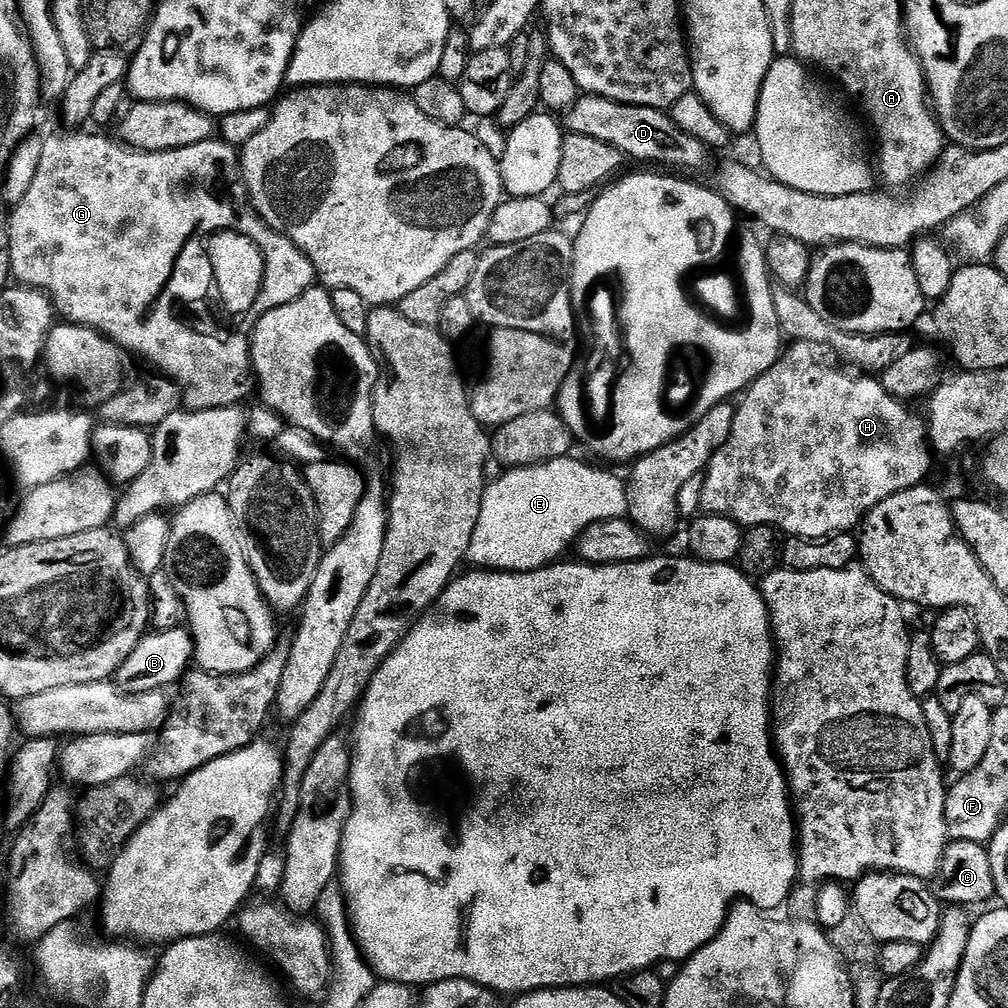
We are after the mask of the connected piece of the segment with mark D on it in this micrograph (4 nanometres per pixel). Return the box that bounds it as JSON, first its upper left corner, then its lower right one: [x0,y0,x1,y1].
[562,95,710,172]

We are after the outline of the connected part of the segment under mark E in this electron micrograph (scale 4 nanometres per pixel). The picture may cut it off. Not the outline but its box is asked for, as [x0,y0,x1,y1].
[466,454,628,572]

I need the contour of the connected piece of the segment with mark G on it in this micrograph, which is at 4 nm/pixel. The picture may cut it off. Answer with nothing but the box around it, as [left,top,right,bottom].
[8,130,317,412]

